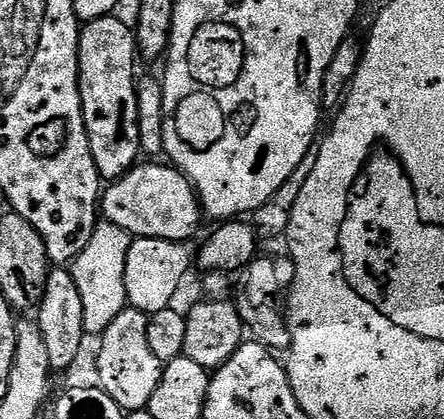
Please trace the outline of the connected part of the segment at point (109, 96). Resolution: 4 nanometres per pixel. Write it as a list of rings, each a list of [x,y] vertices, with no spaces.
[[[114,16],[86,23],[79,32],[79,91],[89,148],[100,179],[128,174],[140,161],[138,92],[136,90],[134,29]]]

